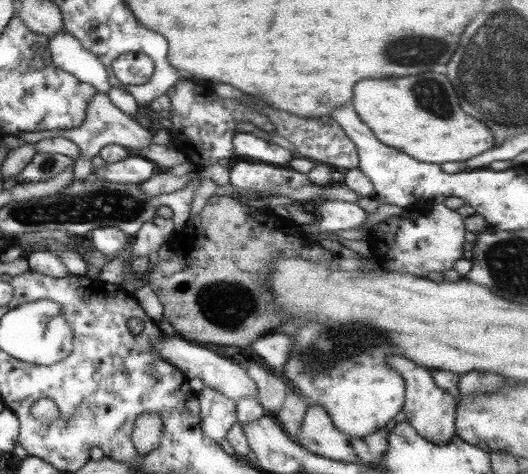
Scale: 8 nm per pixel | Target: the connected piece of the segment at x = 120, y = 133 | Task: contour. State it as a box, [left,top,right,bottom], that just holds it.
[19,92,153,180]

